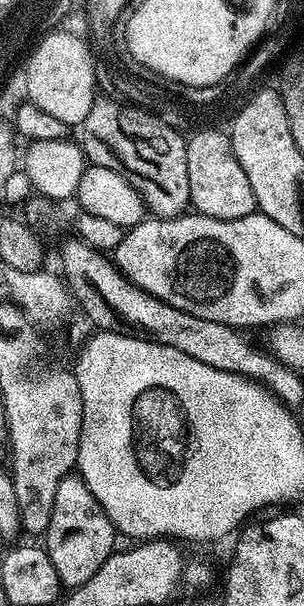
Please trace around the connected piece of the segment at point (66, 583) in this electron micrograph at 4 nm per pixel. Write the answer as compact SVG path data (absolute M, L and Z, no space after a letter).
M78 476L64 478L54 496L54 508L46 535L46 549L54 564L54 572L58 572L61 587L75 588L93 578L98 568L102 568L103 562L117 549L116 538L116 527L98 500L94 500L84 481Z

